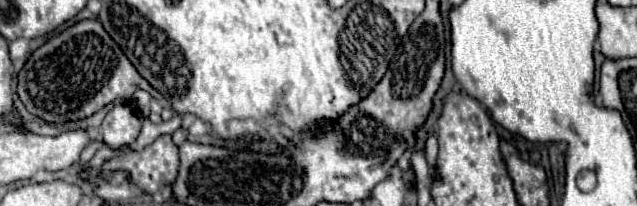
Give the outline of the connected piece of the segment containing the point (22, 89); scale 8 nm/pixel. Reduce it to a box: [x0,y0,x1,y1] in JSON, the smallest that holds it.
[17,20,157,124]

